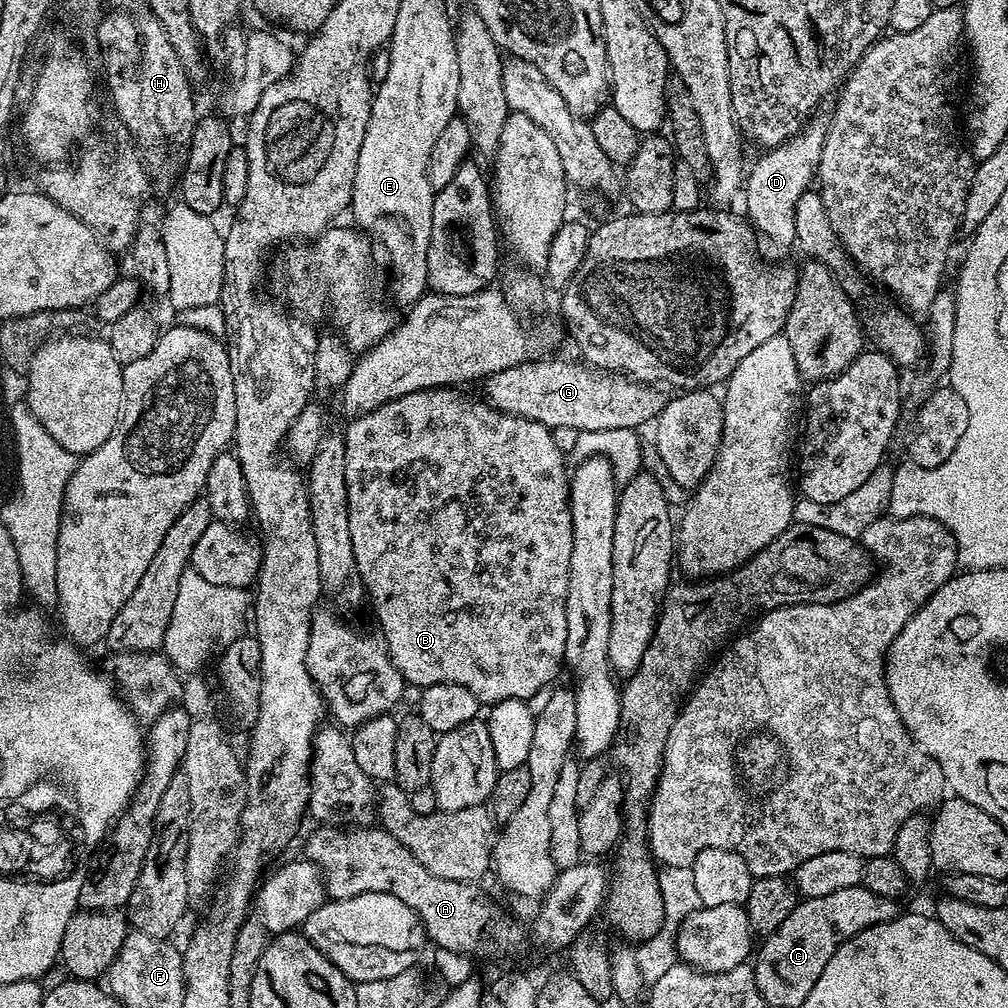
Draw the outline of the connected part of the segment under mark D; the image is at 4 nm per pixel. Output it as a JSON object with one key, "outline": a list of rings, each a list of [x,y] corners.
{"outline":[[[812,118],[800,131],[794,133],[784,144],[769,148],[764,157],[747,173],[742,188],[742,201],[748,207],[747,219],[757,233],[760,232],[772,244],[789,244],[795,241],[794,206],[798,198],[813,187],[820,171],[822,146],[826,142],[828,124]]]}

